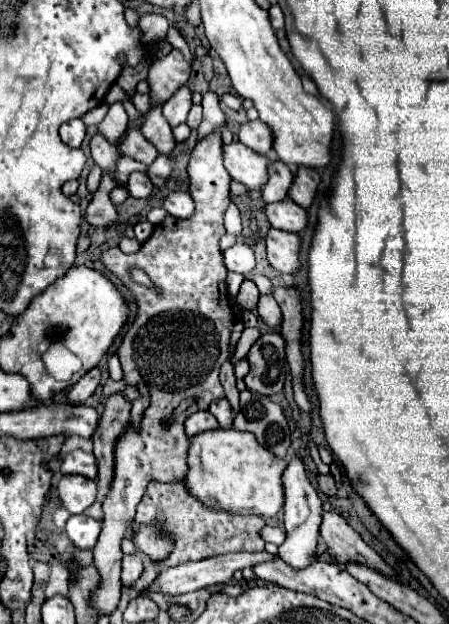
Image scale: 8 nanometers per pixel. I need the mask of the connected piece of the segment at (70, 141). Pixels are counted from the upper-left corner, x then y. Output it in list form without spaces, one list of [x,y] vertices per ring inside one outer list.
[[[71,119],[71,121],[67,121],[67,123],[61,125],[59,133],[61,133],[61,139],[63,139],[67,145],[71,145],[71,147],[81,147],[81,141],[83,141],[83,137],[85,137],[85,125],[83,125],[81,119]]]

